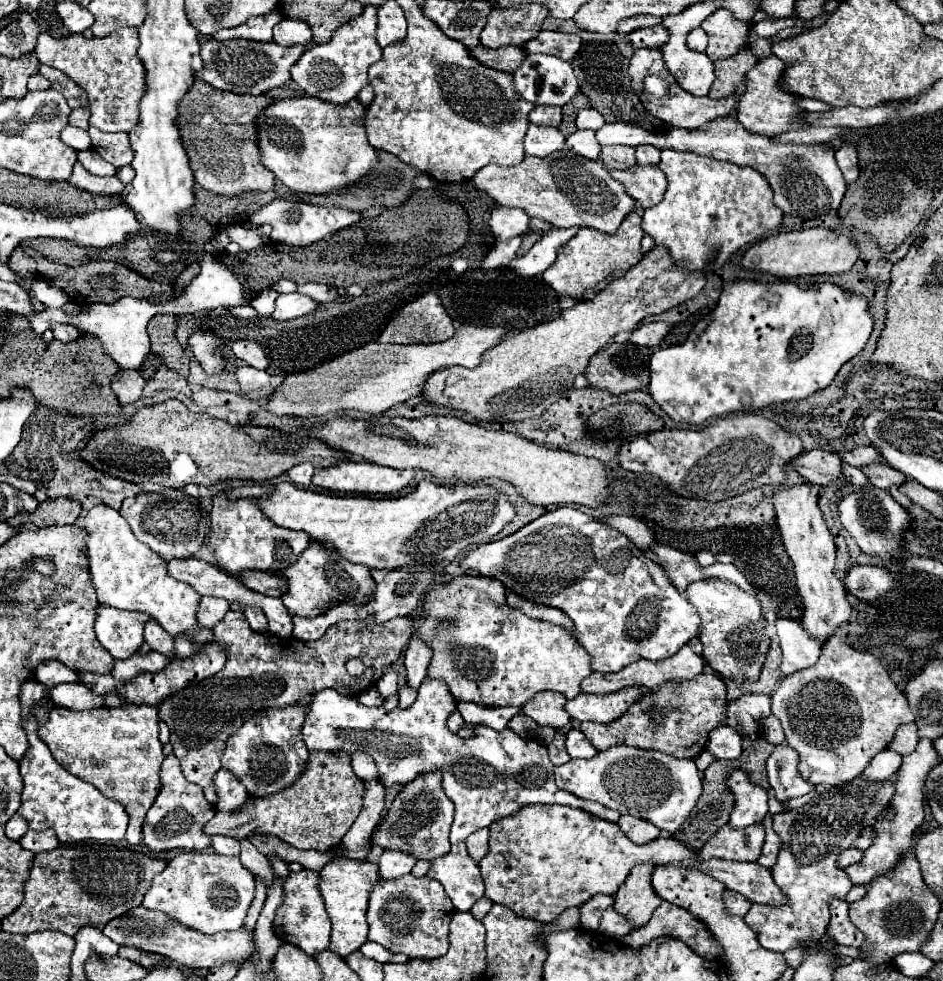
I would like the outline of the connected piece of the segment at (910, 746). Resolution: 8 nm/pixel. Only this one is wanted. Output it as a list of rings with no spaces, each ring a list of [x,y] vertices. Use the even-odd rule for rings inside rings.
[[[908,723],[898,727],[894,739],[890,741],[890,751],[896,751],[900,755],[910,755],[916,749],[918,735],[916,735],[916,723]]]

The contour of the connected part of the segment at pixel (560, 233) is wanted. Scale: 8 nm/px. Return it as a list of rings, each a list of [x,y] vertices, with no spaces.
[[[570,227],[570,229],[552,229],[548,231],[538,243],[534,243],[534,247],[522,255],[512,259],[510,267],[518,271],[518,275],[522,277],[534,277],[544,273],[558,255],[558,249],[570,241],[570,237],[574,237],[578,233],[580,227]]]

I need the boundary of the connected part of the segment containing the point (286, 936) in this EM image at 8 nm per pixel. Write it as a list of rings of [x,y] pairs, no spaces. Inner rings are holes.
[[[310,869],[290,873],[284,887],[284,903],[278,907],[274,917],[274,933],[278,935],[278,939],[300,947],[310,957],[328,949],[328,943],[330,943],[330,919],[326,915],[322,895],[318,891],[318,879],[320,879],[320,873]]]

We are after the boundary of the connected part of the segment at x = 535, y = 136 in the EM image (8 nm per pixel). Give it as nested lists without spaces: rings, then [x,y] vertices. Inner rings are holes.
[[[530,125],[526,139],[524,139],[524,147],[528,155],[534,157],[546,157],[554,151],[564,149],[564,135],[556,129],[556,127],[538,127],[538,125]]]

